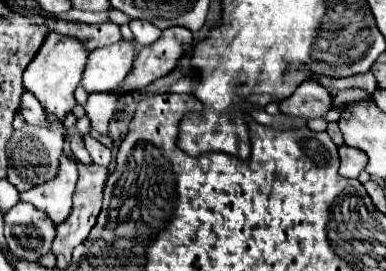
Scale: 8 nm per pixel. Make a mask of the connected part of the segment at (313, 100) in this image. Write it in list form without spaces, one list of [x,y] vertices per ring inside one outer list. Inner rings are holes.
[[[318,82],[300,84],[294,94],[280,102],[280,110],[288,116],[322,118],[332,108],[332,96]]]

